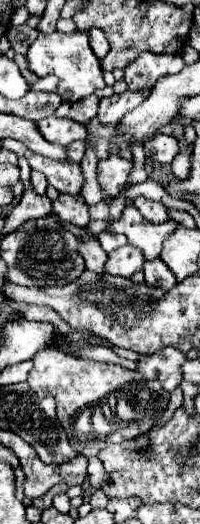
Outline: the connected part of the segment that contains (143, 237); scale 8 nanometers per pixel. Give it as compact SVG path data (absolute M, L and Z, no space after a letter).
M127 206L121 218L111 222L107 230L125 234L129 244L143 252L145 260L153 260L163 250L163 240L167 240L167 236L171 236L175 228L179 228L175 220L153 224L153 222L147 222L135 206Z

